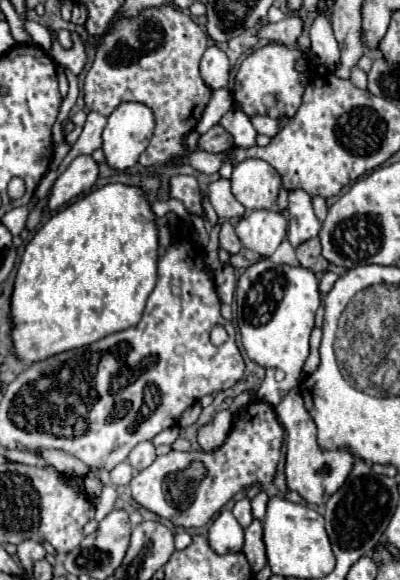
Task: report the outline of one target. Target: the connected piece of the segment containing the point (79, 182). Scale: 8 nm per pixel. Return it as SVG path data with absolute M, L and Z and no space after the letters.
M76 156L72 164L66 168L64 174L58 176L58 180L52 186L48 208L56 210L74 196L90 190L98 178L98 164L92 156Z

